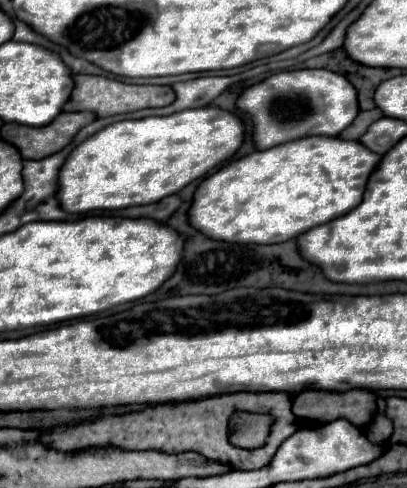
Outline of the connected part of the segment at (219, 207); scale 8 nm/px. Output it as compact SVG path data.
M326 135L302 137L272 149L254 151L242 159L232 161L200 183L190 207L190 225L212 239L228 243L284 243L286 239L294 239L312 227L346 215L356 205L360 205L368 177L374 173L380 159L382 157L378 153L372 153L360 141L344 141L340 137Z

